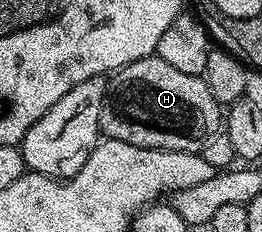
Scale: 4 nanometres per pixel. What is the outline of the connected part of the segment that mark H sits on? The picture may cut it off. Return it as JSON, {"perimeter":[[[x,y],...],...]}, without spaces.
{"perimeter":[[[155,55],[138,59],[111,74],[108,94],[104,97],[100,116],[100,132],[105,138],[122,143],[134,143],[134,147],[169,149],[187,153],[198,153],[206,143],[206,139],[210,139],[210,135],[214,135],[221,125],[222,107],[214,99],[203,76],[186,75],[186,71],[178,71],[175,67],[170,67],[166,59]]]}

